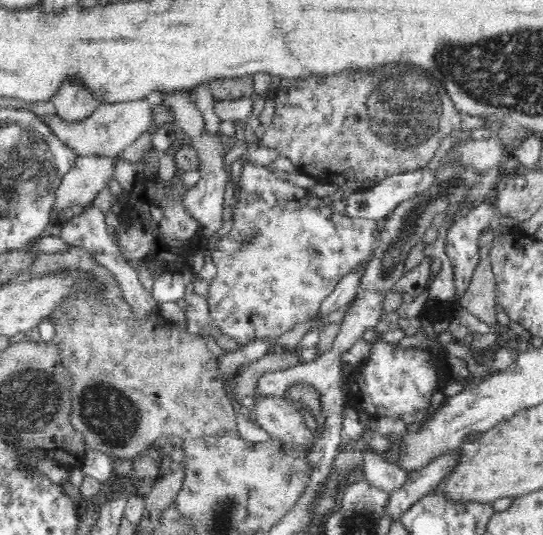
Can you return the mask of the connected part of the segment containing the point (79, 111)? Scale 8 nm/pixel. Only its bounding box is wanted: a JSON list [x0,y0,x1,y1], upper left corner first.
[52,81,99,123]

